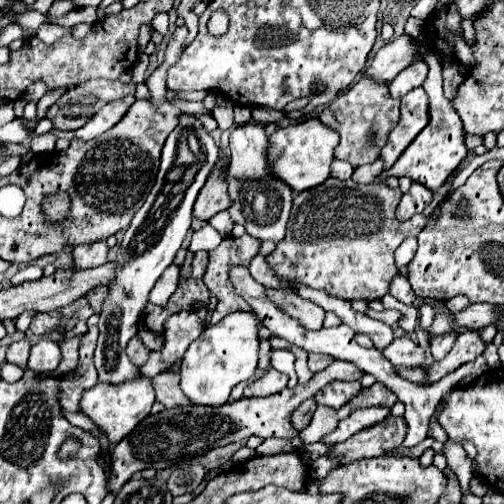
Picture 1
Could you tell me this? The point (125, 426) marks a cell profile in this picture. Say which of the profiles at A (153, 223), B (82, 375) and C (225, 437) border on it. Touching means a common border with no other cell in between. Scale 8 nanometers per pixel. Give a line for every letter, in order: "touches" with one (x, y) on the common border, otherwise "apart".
A: touches (119, 382)
B: touches (82, 395)
C: touches (130, 432)

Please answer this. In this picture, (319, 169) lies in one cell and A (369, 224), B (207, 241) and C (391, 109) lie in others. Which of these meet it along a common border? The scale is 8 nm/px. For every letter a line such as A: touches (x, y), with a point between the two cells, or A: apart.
A: touches (312, 187)
B: apart
C: touches (331, 130)

